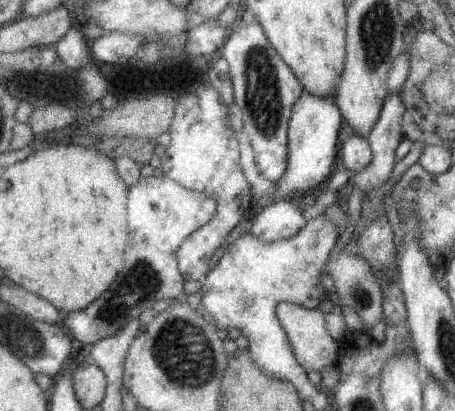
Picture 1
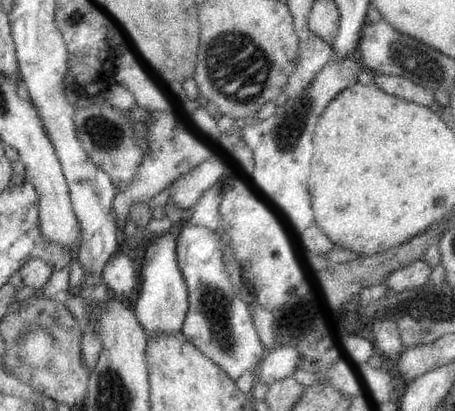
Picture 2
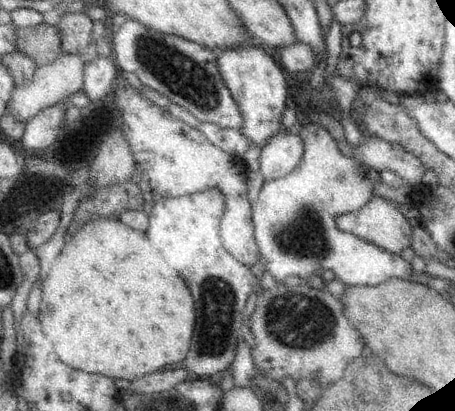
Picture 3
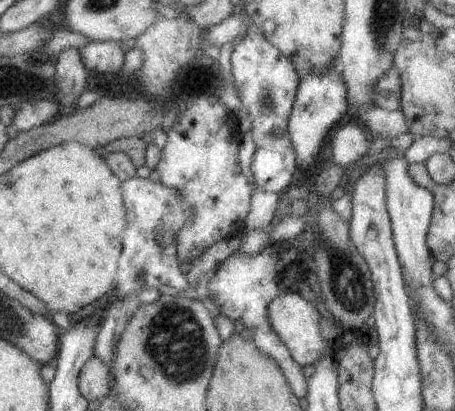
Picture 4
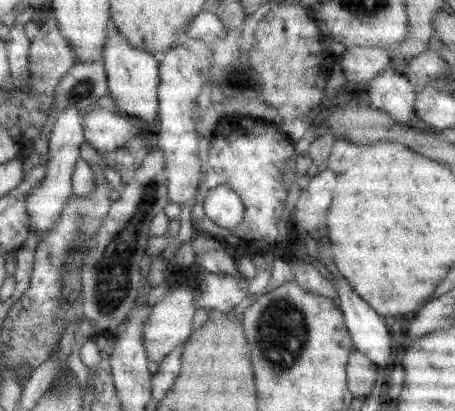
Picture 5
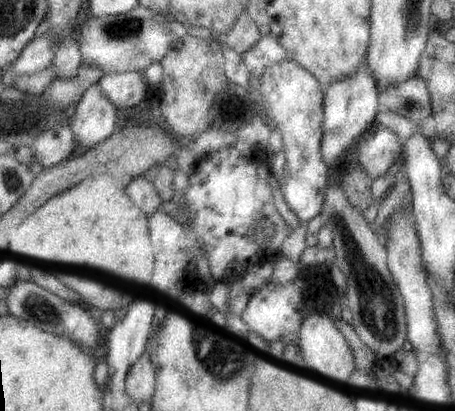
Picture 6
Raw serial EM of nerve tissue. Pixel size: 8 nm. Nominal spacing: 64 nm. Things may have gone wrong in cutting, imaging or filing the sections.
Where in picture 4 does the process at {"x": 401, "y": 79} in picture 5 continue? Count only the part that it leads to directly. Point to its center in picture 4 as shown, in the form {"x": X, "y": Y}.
{"x": 71, "y": 77}

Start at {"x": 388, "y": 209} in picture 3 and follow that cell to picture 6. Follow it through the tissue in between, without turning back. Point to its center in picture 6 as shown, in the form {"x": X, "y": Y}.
{"x": 322, "y": 345}

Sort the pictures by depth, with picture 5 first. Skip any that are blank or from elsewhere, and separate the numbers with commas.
5, 6, 4, 2, 1, 3

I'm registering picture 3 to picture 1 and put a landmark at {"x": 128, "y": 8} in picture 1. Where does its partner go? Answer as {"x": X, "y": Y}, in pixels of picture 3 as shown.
{"x": 23, "y": 98}

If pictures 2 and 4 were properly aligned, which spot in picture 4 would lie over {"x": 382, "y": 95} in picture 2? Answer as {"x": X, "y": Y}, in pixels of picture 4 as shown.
{"x": 46, "y": 297}

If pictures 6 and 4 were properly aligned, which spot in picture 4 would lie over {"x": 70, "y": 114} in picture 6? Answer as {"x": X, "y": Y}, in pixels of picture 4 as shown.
{"x": 43, "y": 82}

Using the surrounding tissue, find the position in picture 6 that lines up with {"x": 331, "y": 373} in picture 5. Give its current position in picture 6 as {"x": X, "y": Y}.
{"x": 169, "y": 377}

